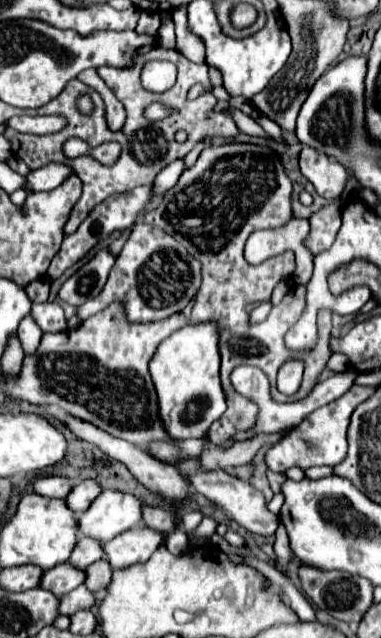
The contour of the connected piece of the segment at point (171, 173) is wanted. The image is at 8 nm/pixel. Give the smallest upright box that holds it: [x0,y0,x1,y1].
[154,159,184,195]

